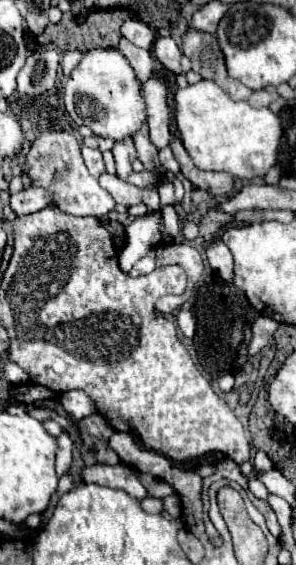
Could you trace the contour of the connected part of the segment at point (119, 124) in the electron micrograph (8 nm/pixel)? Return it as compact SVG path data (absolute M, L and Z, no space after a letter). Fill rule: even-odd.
M97 47L83 53L79 65L71 71L69 79L63 87L65 109L77 125L87 125L97 137L109 137L113 141L121 141L125 137L133 137L147 119L147 103L143 83L139 81L137 73L127 73L127 59L117 47Z

